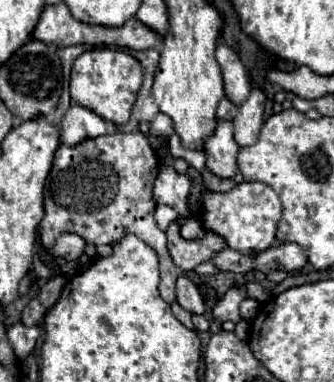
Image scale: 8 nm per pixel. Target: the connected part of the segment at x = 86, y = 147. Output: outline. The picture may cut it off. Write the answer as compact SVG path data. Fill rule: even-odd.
M113 133L95 139L85 139L79 145L59 145L55 161L47 179L45 189L45 219L39 225L39 237L43 247L51 247L53 241L69 231L85 239L87 245L113 243L123 233L135 233L159 255L161 283L159 293L167 303L175 303L177 265L173 263L167 237L157 227L153 213L155 203L151 197L153 181L159 171L159 161L145 135L135 133ZM73 221L73 225L71 225Z

